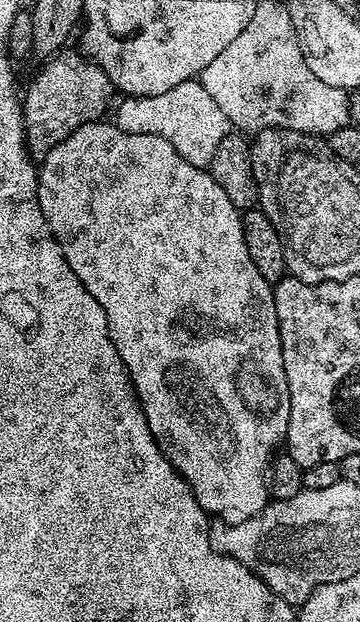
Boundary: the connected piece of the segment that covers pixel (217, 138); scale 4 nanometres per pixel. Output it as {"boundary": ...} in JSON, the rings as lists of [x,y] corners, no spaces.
{"boundary":[[[190,79],[174,85],[158,96],[143,99],[146,101],[146,134],[163,136],[184,160],[207,169],[220,142],[230,130],[215,98],[208,95],[199,81]]]}

